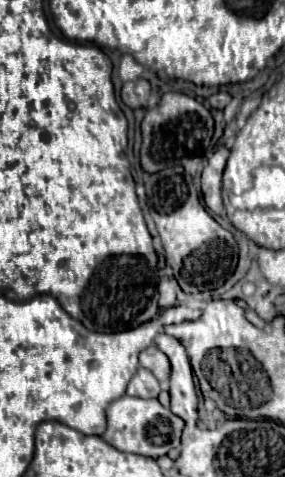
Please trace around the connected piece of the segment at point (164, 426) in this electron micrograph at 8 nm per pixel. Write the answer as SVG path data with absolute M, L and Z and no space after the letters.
M124 395L108 405L106 417L108 417L108 429L102 435L102 439L112 447L116 447L118 451L158 459L162 455L168 455L170 449L180 445L184 421L170 409L162 407L158 399L140 399Z

